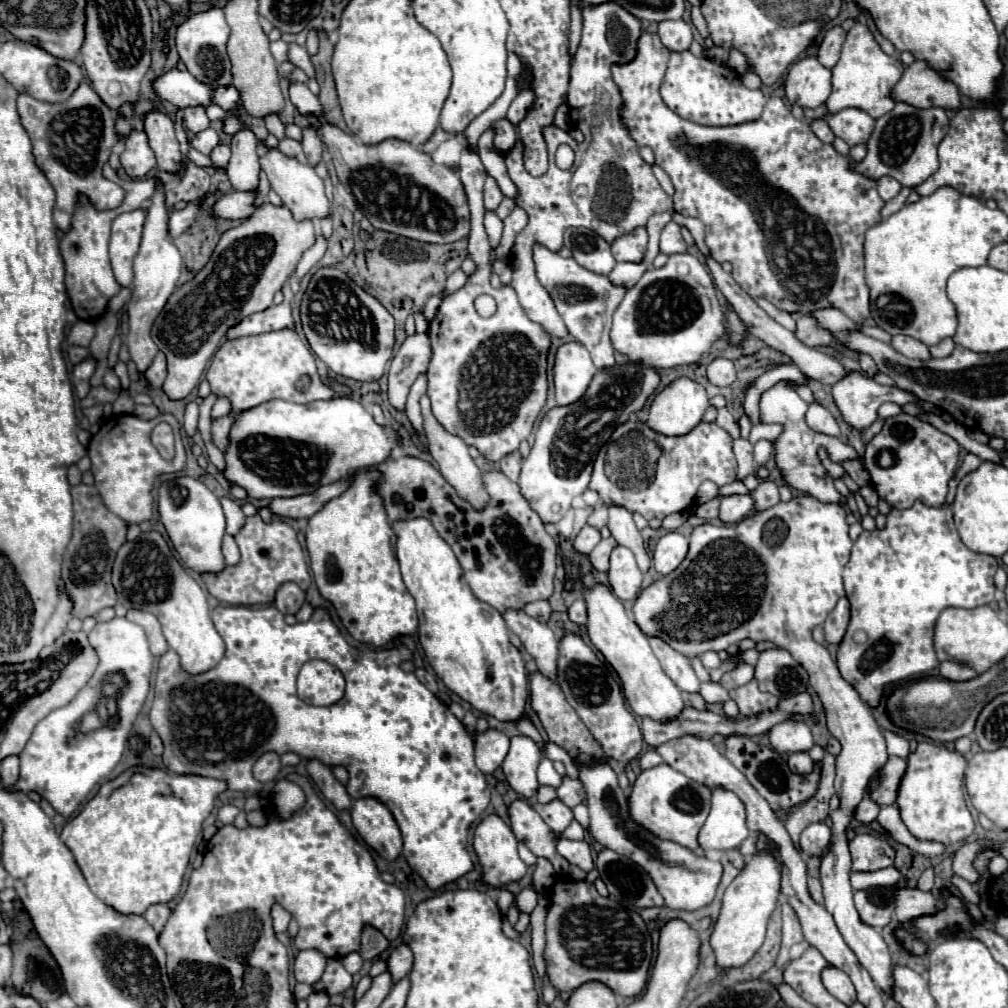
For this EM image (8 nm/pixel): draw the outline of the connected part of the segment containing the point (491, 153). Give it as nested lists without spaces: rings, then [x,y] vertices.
[[[487,128],[487,130],[481,134],[481,138],[479,138],[479,142],[477,142],[479,156],[481,156],[483,164],[485,164],[487,174],[497,180],[499,188],[503,190],[503,194],[505,194],[507,198],[517,198],[517,196],[519,196],[519,190],[517,190],[517,186],[511,182],[511,178],[509,178],[509,174],[507,174],[505,158],[503,158],[503,154],[499,154],[499,152],[495,150],[493,138],[495,138],[495,130],[493,130],[493,128]]]

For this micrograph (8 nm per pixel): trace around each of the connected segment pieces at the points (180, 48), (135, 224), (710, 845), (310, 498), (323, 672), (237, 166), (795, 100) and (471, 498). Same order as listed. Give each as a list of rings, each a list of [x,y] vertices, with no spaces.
[[[211,8],[207,12],[199,12],[199,14],[191,14],[179,28],[177,28],[177,52],[179,58],[183,60],[183,64],[187,66],[187,70],[203,84],[211,86],[211,88],[219,88],[219,86],[229,86],[231,84],[231,62],[227,56],[227,40],[229,40],[229,26],[225,22],[223,10],[219,8]]]
[[[143,210],[127,212],[113,220],[109,256],[119,286],[131,286],[133,282],[133,258],[139,250],[143,222],[145,222]]]
[[[715,788],[711,812],[699,830],[701,850],[729,850],[739,848],[749,836],[745,826],[745,806],[733,792]]]
[[[343,478],[325,488],[317,488],[317,492],[293,498],[273,498],[269,502],[269,510],[279,518],[311,518],[315,512],[323,508],[323,504],[335,496],[339,496],[349,486],[349,480]]]
[[[309,660],[303,664],[297,678],[301,700],[313,706],[331,706],[345,692],[343,674],[325,660]]]
[[[241,128],[231,138],[233,156],[227,164],[227,176],[235,190],[255,190],[259,184],[257,136],[249,128]]]
[[[815,56],[795,62],[785,80],[785,96],[789,104],[801,108],[817,108],[831,94],[831,70],[819,64]]]
[[[421,396],[421,412],[423,412],[423,418],[425,418],[425,434],[429,438],[429,452],[431,456],[435,458],[437,466],[439,466],[439,472],[443,474],[443,478],[457,490],[457,494],[467,500],[475,510],[485,510],[485,506],[489,504],[489,494],[485,490],[485,484],[483,484],[483,474],[481,470],[477,468],[477,464],[473,462],[473,458],[469,456],[469,448],[467,444],[459,438],[459,436],[453,436],[449,434],[445,428],[441,428],[441,424],[437,424],[437,420],[433,420],[433,414],[431,414],[431,406],[429,406],[429,396]]]

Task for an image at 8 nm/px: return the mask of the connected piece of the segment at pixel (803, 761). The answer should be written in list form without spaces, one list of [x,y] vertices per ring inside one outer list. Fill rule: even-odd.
[[[795,752],[795,754],[789,754],[789,768],[795,772],[795,774],[809,774],[813,772],[813,766],[815,762],[811,760],[811,756],[807,752]]]

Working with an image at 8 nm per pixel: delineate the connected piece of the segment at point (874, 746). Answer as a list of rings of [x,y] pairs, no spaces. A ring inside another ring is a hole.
[[[797,496],[733,526],[701,524],[691,532],[687,558],[677,570],[641,590],[633,614],[635,624],[645,636],[663,638],[673,650],[689,660],[709,650],[727,650],[731,644],[751,638],[755,642],[769,640],[779,648],[785,648],[807,670],[809,684],[823,702],[827,728],[831,736],[841,742],[835,778],[841,808],[831,812],[833,840],[829,852],[821,858],[825,908],[835,918],[843,940],[853,950],[859,964],[871,974],[873,982],[891,996],[891,954],[885,940],[875,928],[861,924],[855,910],[849,884],[851,856],[845,836],[845,828],[853,818],[853,808],[867,794],[869,782],[887,760],[885,738],[869,706],[857,696],[857,690],[841,680],[837,664],[827,648],[811,638],[811,630],[825,622],[827,614],[845,594],[841,572],[849,562],[853,546],[845,516],[841,504],[825,504],[813,496]],[[711,622],[717,624],[717,628],[711,628]]]

